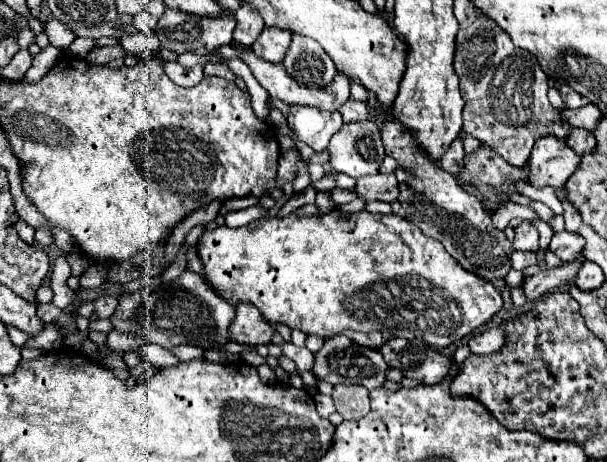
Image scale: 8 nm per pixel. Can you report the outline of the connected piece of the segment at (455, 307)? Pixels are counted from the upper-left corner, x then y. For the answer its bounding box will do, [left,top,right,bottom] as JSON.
[198,210,502,348]

